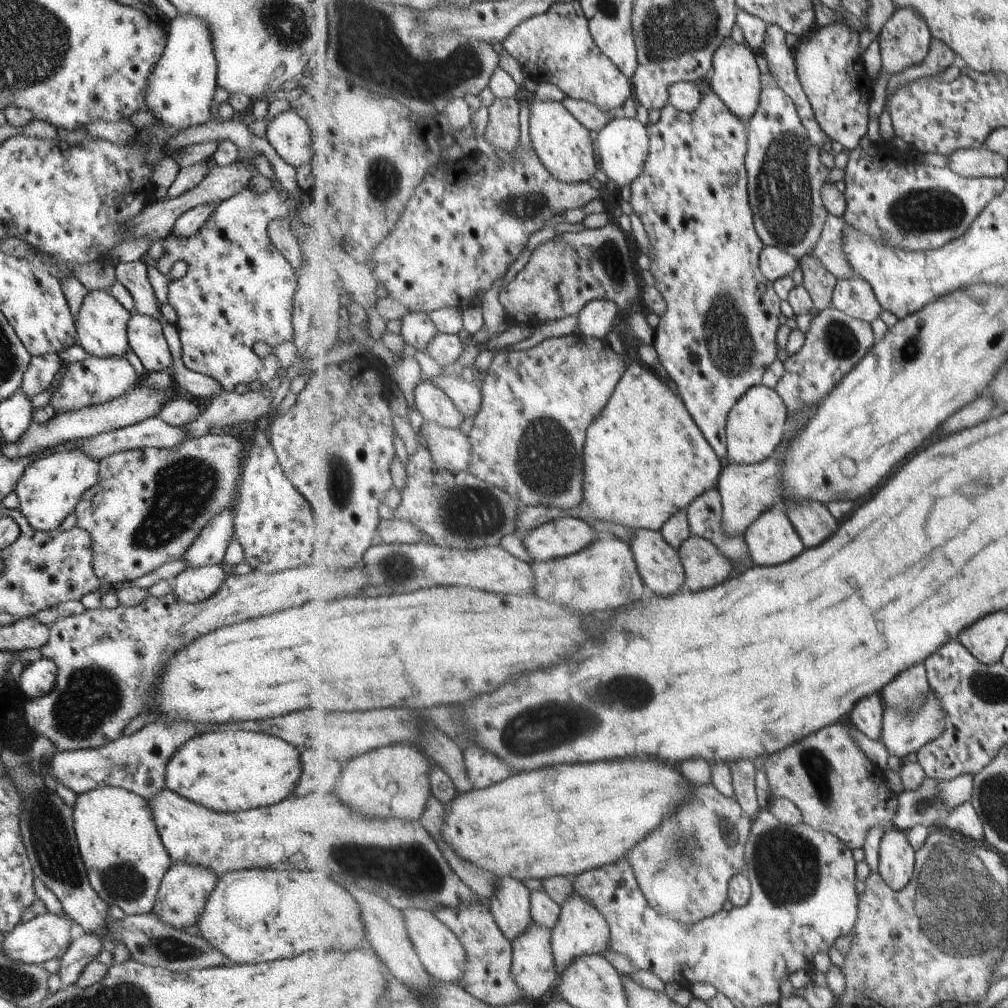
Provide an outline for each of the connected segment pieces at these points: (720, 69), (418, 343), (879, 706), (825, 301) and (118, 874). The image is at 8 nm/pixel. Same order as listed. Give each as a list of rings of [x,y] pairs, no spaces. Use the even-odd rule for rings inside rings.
[[[729,35],[714,52],[712,90],[739,118],[750,118],[756,113],[763,86],[762,73],[757,66],[756,53],[745,43],[737,44]]]
[[[410,311],[402,318],[403,340],[419,350],[425,350],[426,344],[437,333],[439,333],[438,328],[429,313]]]
[[[881,694],[862,698],[849,714],[848,722],[873,740],[880,740],[886,706]]]
[[[815,255],[803,257],[800,270],[803,272],[803,284],[814,300],[818,312],[832,306],[835,287],[838,279]]]
[[[102,786],[76,796],[72,807],[72,827],[87,880],[108,906],[117,906],[126,915],[142,915],[152,910],[162,876],[173,863],[161,842],[148,802],[121,787]]]

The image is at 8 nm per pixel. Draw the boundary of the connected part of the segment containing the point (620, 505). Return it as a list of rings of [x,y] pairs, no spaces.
[[[630,362],[626,373],[617,385],[615,392],[611,395],[610,401],[606,404],[603,412],[594,420],[594,424],[590,426],[586,436],[586,445],[584,448],[584,489],[586,490],[585,507],[588,508],[593,518],[598,520],[613,521],[617,524],[628,526],[632,531],[636,529],[651,529],[661,531],[663,525],[677,514],[679,511],[687,510],[688,506],[696,499],[711,489],[717,488],[718,480],[722,476],[721,460],[715,452],[714,446],[706,439],[703,431],[692,417],[690,410],[687,408],[687,402],[683,400],[680,392],[670,383],[660,380],[658,375],[645,366],[643,362]]]

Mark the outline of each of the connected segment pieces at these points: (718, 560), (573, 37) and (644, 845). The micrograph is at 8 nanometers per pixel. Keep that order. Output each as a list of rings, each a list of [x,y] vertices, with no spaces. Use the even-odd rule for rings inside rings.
[[[691,535],[678,549],[685,572],[686,585],[691,591],[699,592],[723,584],[735,574],[734,565],[706,538]]]
[[[561,3],[553,5],[547,12],[532,16],[520,24],[504,40],[503,47],[521,66],[528,66],[527,72],[537,82],[550,82],[556,85],[566,97],[583,99],[599,105],[602,109],[620,111],[627,98],[633,98],[634,84],[626,74],[609,58],[595,42],[590,31],[590,22],[587,20],[582,4]]]
[[[713,784],[692,786],[692,789],[696,792],[694,798],[687,803],[680,805],[675,813],[667,816],[666,820],[662,822],[662,825],[658,829],[655,829],[649,837],[643,839],[638,845],[635,845],[627,856],[629,862],[634,866],[638,883],[642,887],[642,891],[646,895],[650,905],[662,915],[665,914],[667,917],[677,919],[687,924],[698,923],[723,910],[723,906],[725,906],[725,902],[727,902],[731,879],[736,874],[743,873],[746,870],[745,845],[753,824],[752,816],[743,810],[739,801],[734,797],[726,797],[722,792],[719,792]]]

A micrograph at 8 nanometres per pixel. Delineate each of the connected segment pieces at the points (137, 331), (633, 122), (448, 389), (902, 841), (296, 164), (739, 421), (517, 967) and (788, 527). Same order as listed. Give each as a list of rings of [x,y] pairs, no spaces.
[[[133,312],[126,324],[126,341],[129,348],[140,360],[145,374],[168,371],[171,365],[171,355],[169,355],[167,344],[161,333],[161,324],[155,317],[151,318],[151,316]]]
[[[620,115],[598,132],[595,146],[598,148],[600,170],[619,187],[630,185],[644,171],[650,153],[647,125],[641,124],[635,117]]]
[[[444,372],[433,378],[423,378],[423,380],[441,388],[464,417],[475,416],[480,411],[482,387],[479,383],[467,382],[456,376],[455,372]]]
[[[899,828],[887,830],[880,846],[880,875],[894,890],[906,888],[916,874],[918,855],[908,833]]]
[[[294,110],[282,111],[274,116],[266,126],[265,138],[277,153],[277,156],[286,162],[292,173],[296,175],[308,174],[312,166],[313,145],[312,132],[307,123]]]
[[[764,385],[750,388],[738,400],[728,418],[726,433],[730,456],[727,459],[740,465],[750,465],[772,457],[784,441],[789,416],[789,408],[776,388]]]
[[[534,920],[518,937],[512,940],[512,976],[521,987],[523,996],[541,998],[551,986],[556,984],[556,962],[552,946],[552,930]]]
[[[782,505],[766,510],[746,530],[755,566],[779,566],[797,558],[806,546]]]

